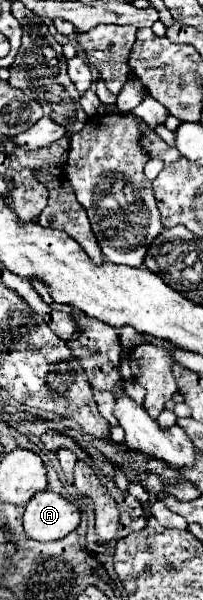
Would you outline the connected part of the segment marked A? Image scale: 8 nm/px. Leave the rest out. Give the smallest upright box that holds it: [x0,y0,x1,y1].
[23,491,79,541]

